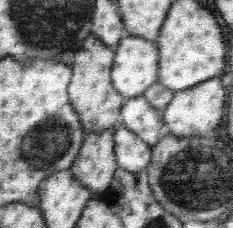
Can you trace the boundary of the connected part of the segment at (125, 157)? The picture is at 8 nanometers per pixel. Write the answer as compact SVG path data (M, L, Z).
M117 126L113 131L113 142L118 168L133 174L146 170L151 162L152 147L145 144L137 134Z

